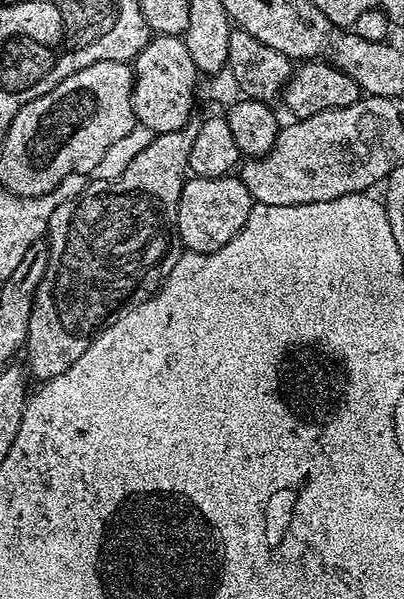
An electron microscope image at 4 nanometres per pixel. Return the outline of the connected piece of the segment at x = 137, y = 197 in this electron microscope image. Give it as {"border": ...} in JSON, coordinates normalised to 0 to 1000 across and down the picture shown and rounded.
{"border":[[[475,197],[443,217],[386,222],[374,244],[334,257],[334,265],[295,297],[213,306],[203,326],[156,337],[136,357],[126,357],[116,376],[116,447],[87,484],[72,556],[57,583],[57,594],[72,599],[67,621],[79,633],[84,628],[92,638],[109,638],[156,624],[156,618],[225,578],[235,563],[312,526],[322,514],[381,494],[418,464],[423,451],[433,451],[433,437],[443,437],[453,419],[438,382],[443,331],[468,287],[473,244],[495,209],[495,199]]]}

